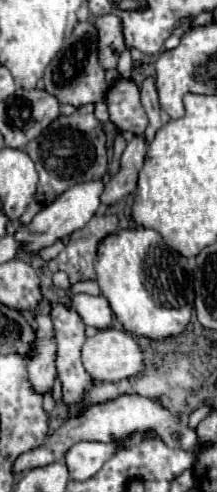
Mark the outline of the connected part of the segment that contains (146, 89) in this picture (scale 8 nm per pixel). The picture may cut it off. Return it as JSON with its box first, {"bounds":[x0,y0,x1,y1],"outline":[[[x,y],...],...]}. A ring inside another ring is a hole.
{"bounds":[141,77,161,143],"outline":[[[151,77],[145,79],[145,83],[141,85],[141,103],[143,103],[143,109],[145,109],[147,117],[149,117],[149,125],[147,125],[145,133],[143,133],[143,139],[145,139],[145,143],[151,143],[155,133],[157,133],[157,129],[161,127],[161,117],[159,117],[161,109],[159,109],[155,81]]]}

